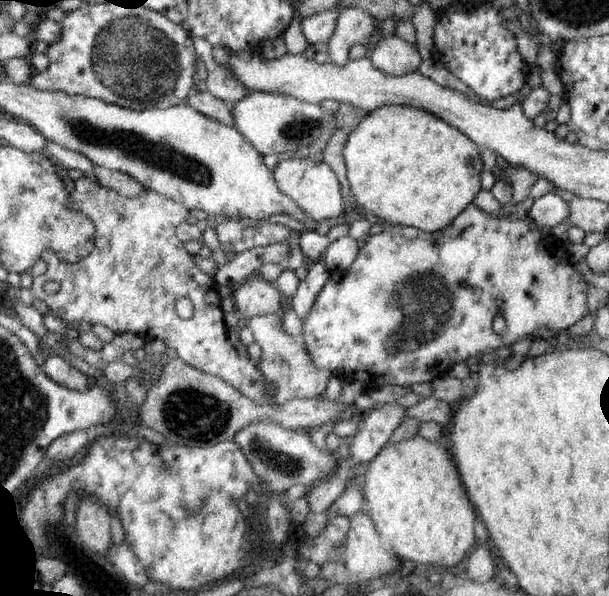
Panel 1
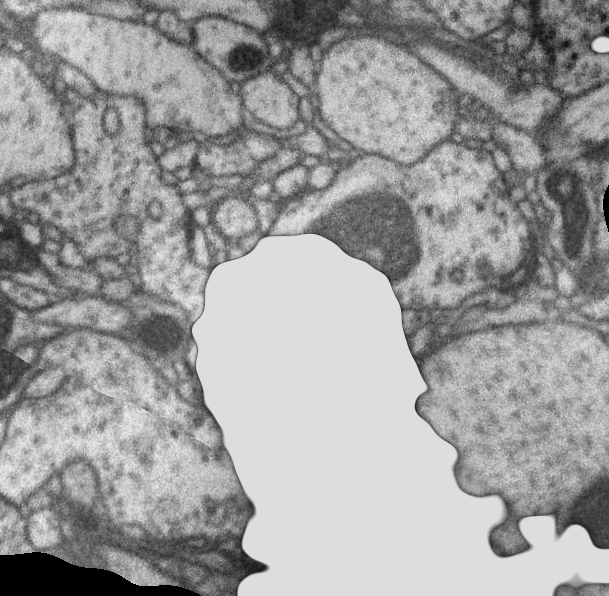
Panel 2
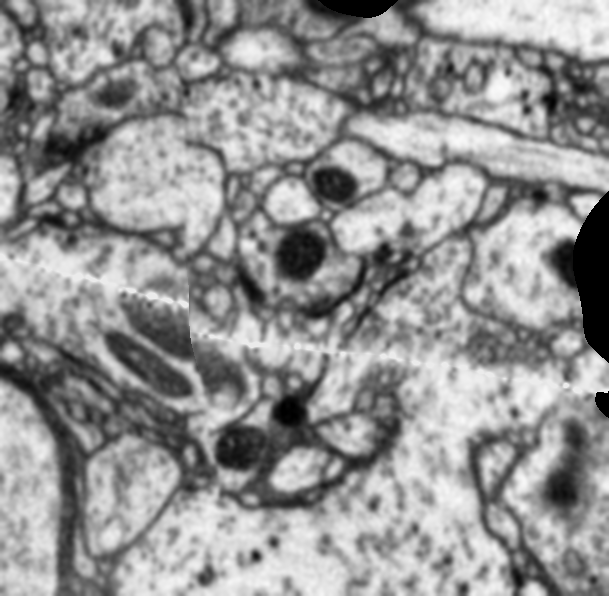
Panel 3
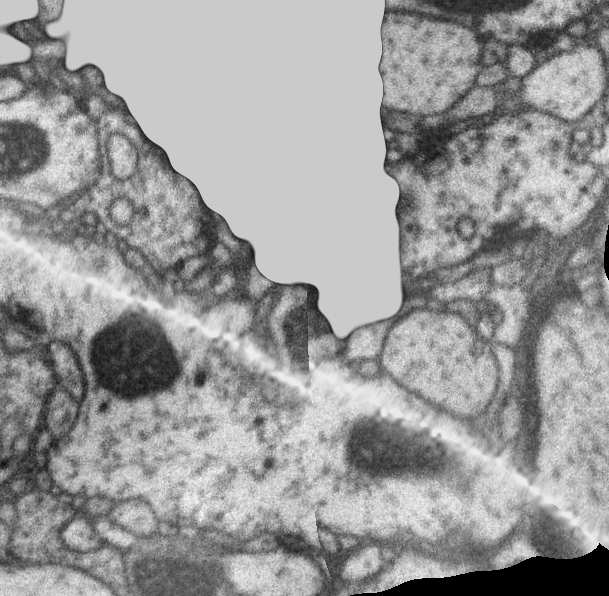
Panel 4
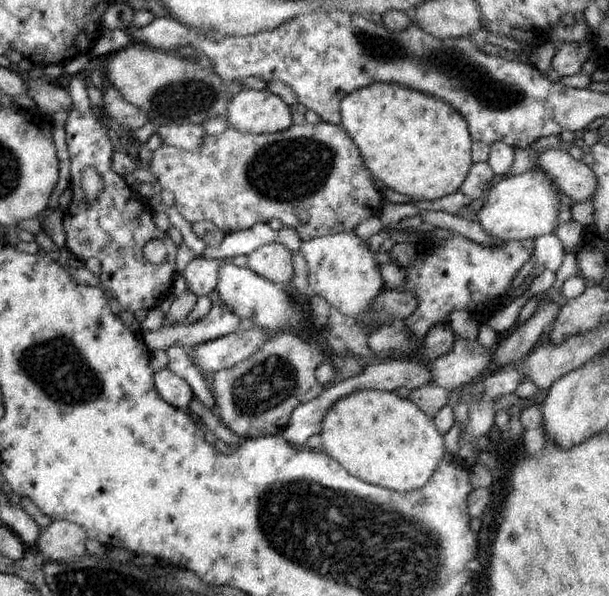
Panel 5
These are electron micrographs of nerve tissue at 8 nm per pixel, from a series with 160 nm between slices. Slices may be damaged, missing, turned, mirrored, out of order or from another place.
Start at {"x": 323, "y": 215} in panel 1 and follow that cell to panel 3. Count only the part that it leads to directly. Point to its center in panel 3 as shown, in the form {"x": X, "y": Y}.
{"x": 290, "y": 202}

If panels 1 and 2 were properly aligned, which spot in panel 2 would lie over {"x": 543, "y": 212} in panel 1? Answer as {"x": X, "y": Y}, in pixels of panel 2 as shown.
{"x": 506, "y": 155}

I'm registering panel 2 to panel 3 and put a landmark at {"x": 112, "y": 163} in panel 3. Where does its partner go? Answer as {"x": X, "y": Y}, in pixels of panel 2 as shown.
{"x": 430, "y": 96}

